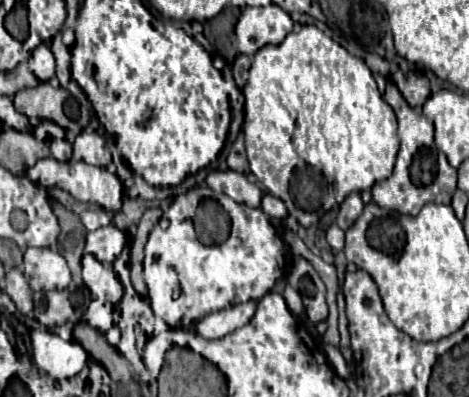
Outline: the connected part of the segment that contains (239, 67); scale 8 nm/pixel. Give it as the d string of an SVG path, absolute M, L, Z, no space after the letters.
M238 56L236 62L234 62L234 68L232 68L232 74L234 74L238 84L246 84L248 68L250 68L250 58L248 56Z

